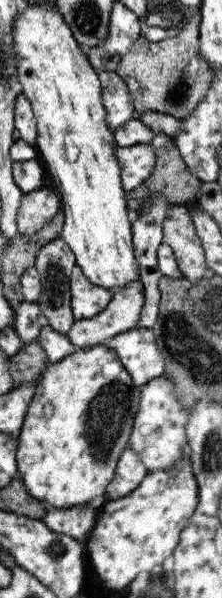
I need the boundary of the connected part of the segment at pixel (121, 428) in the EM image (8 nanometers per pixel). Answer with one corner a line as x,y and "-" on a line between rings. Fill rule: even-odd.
106,344
80,348
58,363
48,363
36,383
18,437
18,474
22,476
28,494
43,502
48,512
89,504
98,495
104,495
106,485
115,475
118,459
128,447
139,403
139,386
134,384
130,372
118,360
116,350
110,350

